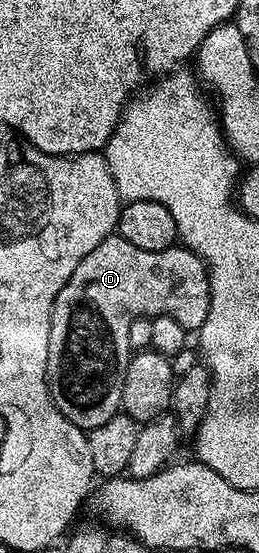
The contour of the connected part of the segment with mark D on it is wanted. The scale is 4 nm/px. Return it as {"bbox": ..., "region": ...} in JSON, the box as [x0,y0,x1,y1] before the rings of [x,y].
{"bbox":[48,235,210,430],"region":[[[119,235],[107,237],[78,267],[74,275],[58,291],[50,319],[50,347],[48,348],[48,390],[53,403],[82,430],[102,427],[106,419],[121,412],[122,387],[128,366],[130,350],[128,336],[130,323],[140,317],[149,319],[158,315],[170,315],[178,319],[182,327],[189,331],[198,331],[206,323],[210,307],[210,283],[204,260],[196,253],[183,247],[171,247],[164,250],[142,250],[134,247]]]}

